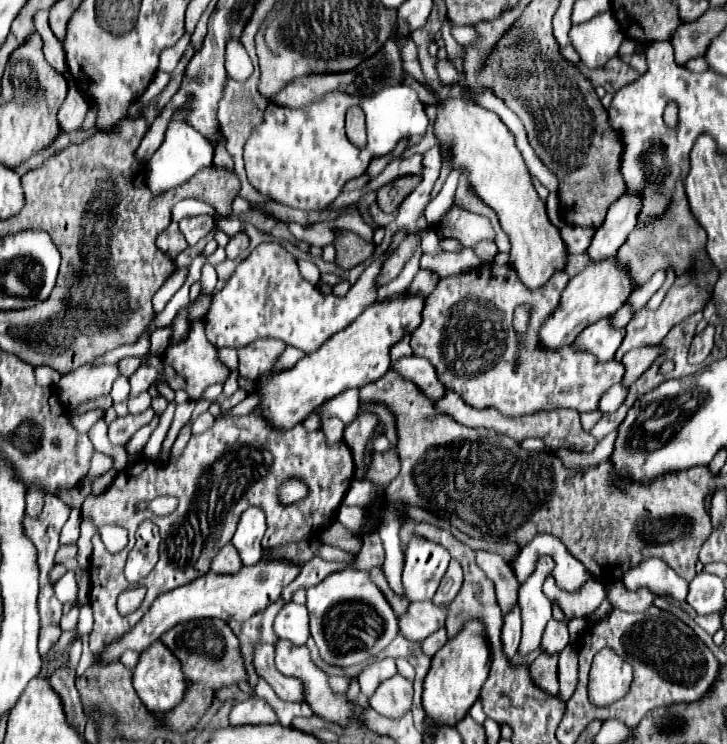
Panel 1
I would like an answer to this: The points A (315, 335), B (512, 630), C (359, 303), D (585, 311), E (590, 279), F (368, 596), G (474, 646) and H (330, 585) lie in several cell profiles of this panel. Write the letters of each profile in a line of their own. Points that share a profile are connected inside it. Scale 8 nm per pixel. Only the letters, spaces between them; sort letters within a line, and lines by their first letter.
A C
B
D E
F H
G

